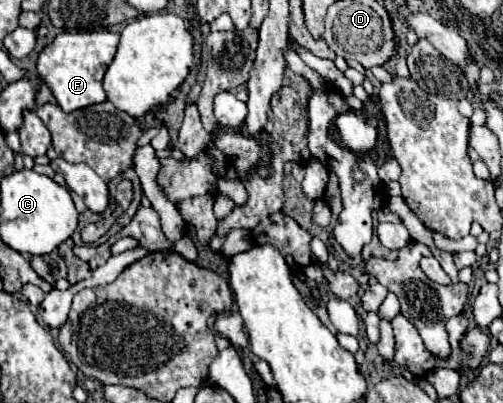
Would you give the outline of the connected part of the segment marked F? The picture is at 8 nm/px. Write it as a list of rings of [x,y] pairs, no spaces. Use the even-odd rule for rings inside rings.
[[[84,31],[84,33],[62,33],[58,35],[52,45],[40,51],[38,55],[38,73],[42,81],[52,89],[58,105],[62,111],[72,113],[76,109],[102,103],[106,99],[102,79],[116,55],[120,35],[112,31]]]

